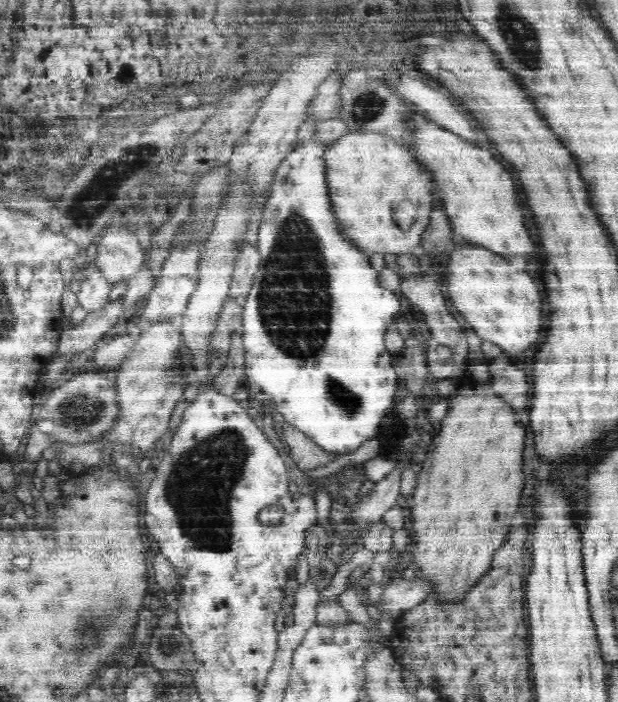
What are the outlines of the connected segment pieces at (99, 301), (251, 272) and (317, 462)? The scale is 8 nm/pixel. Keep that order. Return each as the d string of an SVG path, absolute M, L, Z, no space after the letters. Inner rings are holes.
M99 269L90 270L78 286L80 286L80 289L77 292L77 300L88 313L104 308L110 300L112 282Z
M244 242L239 248L236 266L233 272L233 279L229 288L230 296L240 296L244 298L252 286L252 280L260 266L259 248Z
M284 424L282 430L284 430L284 438L286 438L285 444L290 444L290 448L292 448L290 456L298 464L300 470L324 467L335 460L334 456L320 450L320 446L316 446L304 432L298 432L294 426Z

